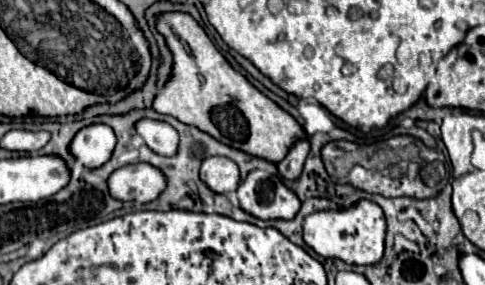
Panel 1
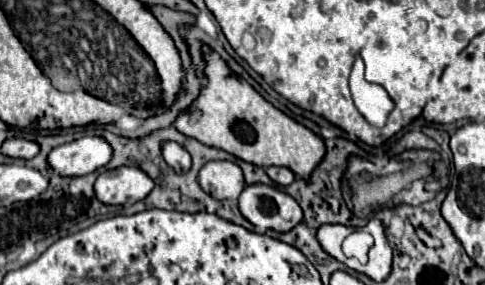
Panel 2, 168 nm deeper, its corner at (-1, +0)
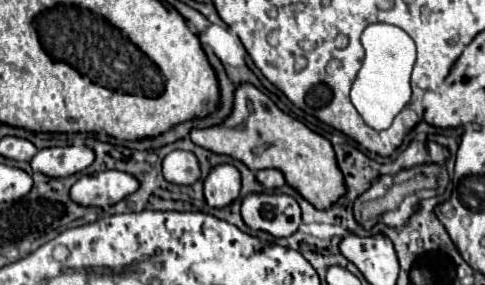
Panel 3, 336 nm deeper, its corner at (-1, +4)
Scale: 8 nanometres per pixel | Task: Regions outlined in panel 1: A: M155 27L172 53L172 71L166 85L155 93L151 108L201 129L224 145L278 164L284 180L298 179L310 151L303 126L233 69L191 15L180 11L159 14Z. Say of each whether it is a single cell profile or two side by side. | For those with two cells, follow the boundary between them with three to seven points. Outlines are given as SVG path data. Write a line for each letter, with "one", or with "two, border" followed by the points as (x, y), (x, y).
A: two, border (307, 138), (298, 138), (289, 147), (287, 153), (276, 163)

